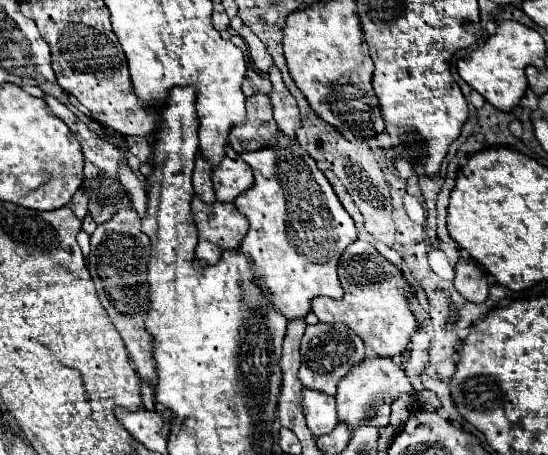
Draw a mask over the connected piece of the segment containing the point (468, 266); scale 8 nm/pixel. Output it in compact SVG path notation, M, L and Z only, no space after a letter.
M459 259L455 265L455 289L473 303L481 303L489 295L489 279L485 269L473 259Z

